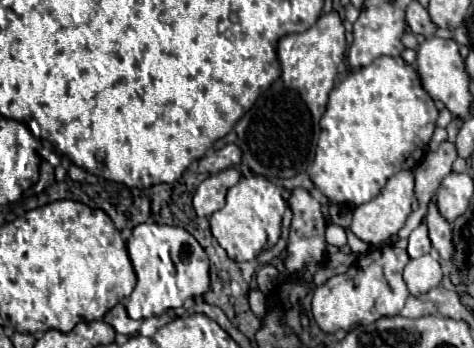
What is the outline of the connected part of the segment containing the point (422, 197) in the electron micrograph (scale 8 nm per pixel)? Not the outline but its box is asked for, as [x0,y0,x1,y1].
[397,141,457,237]

